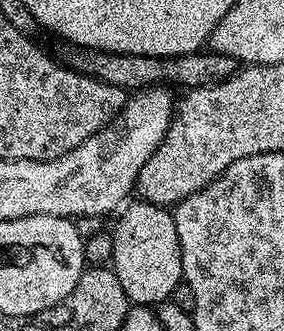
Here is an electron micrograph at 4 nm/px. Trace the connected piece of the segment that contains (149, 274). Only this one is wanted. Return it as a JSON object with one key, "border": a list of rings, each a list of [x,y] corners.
{"border":[[[134,201],[117,215],[118,223],[112,229],[112,269],[131,303],[154,308],[167,301],[177,286],[183,285],[180,240],[169,209],[153,206],[151,202]]]}

